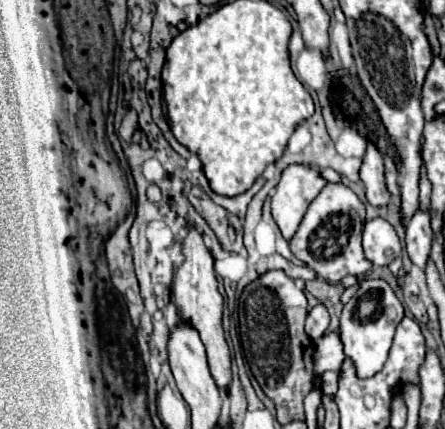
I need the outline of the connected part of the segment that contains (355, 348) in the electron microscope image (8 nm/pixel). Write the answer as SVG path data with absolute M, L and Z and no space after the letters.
M362 279L354 297L344 305L340 317L340 335L344 341L344 353L354 361L358 377L376 375L388 357L394 327L404 317L404 305L396 297L394 289L384 279Z

